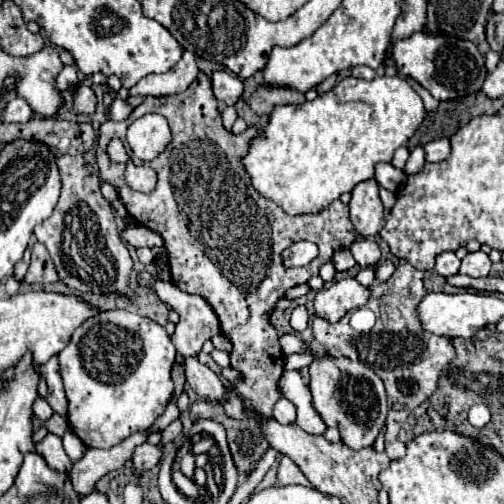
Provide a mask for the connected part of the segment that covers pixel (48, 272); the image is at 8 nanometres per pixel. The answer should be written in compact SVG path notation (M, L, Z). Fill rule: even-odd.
M36 243L32 247L32 263L28 267L28 273L24 277L24 283L28 285L46 285L46 283L56 283L58 275L52 267L52 259L46 251L44 245Z

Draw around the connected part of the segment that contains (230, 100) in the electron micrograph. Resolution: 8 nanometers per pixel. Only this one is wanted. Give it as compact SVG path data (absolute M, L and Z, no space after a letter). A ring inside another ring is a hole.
M216 71L212 75L212 91L218 101L226 105L234 105L242 95L242 81L240 77L228 73L228 71Z

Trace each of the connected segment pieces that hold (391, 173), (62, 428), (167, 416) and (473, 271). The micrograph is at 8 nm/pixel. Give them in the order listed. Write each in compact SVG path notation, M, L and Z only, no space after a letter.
M378 163L374 177L376 177L376 181L378 181L380 187L396 193L400 187L404 187L406 173L404 171L396 171L390 163Z
M54 413L50 419L45 421L45 427L48 432L63 437L64 433L69 429L69 424L66 418Z
M170 401L168 407L166 407L166 411L164 411L164 415L154 423L152 431L162 431L162 429L166 429L166 427L168 427L172 421L176 421L178 417L180 417L180 409L178 409L176 401Z
M484 251L468 253L460 265L460 273L468 277L488 277L490 269L492 269L492 261Z

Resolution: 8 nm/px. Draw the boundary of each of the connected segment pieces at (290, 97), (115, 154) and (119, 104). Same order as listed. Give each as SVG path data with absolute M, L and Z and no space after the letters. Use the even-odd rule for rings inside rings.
M260 87L254 91L250 107L258 115L270 115L278 105L300 105L304 101L304 95L300 95L298 91L276 91L274 87Z
M112 139L112 141L110 141L110 145L108 145L108 155L110 155L110 159L116 161L116 163L124 163L126 159L130 159L130 155L126 153L122 141L118 141L118 139Z
M114 99L114 103L112 103L112 109L110 109L110 119L112 121L124 121L124 119L128 119L130 117L130 113L132 113L132 107L126 103L126 101L122 101L122 99Z

